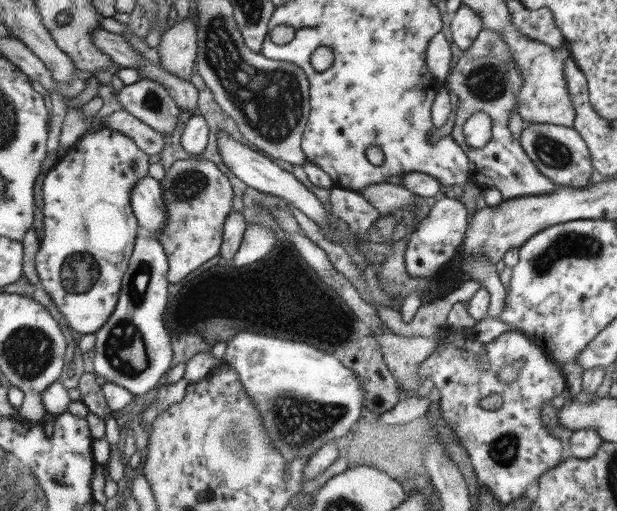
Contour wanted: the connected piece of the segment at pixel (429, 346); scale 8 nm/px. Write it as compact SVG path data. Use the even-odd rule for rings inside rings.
M384 324L371 332L371 337L376 340L378 350L382 354L384 366L400 386L398 389L400 399L416 396L420 387L416 370L420 362L436 350L438 340L444 336L448 336L447 330L443 330L437 338L435 336L402 337L390 331Z

